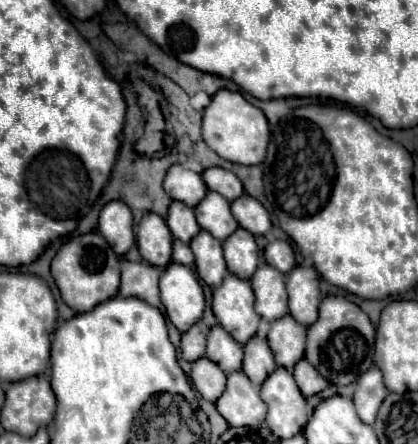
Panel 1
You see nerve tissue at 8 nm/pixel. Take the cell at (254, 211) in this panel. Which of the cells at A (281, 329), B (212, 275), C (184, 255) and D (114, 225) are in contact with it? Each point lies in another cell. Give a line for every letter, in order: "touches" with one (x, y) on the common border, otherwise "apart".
A: apart
B: apart
C: apart
D: apart

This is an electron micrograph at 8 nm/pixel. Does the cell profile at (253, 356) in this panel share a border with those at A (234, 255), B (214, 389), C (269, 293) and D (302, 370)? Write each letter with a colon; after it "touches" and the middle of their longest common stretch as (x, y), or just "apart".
A: apart
B: apart
C: apart
D: apart

